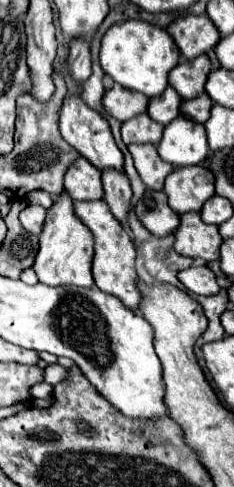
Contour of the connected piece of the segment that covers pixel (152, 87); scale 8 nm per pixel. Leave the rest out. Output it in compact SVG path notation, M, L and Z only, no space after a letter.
M126 21L112 25L102 37L100 65L120 85L132 91L140 91L146 97L158 97L168 87L168 73L176 67L180 51L166 29L150 25L146 21Z

